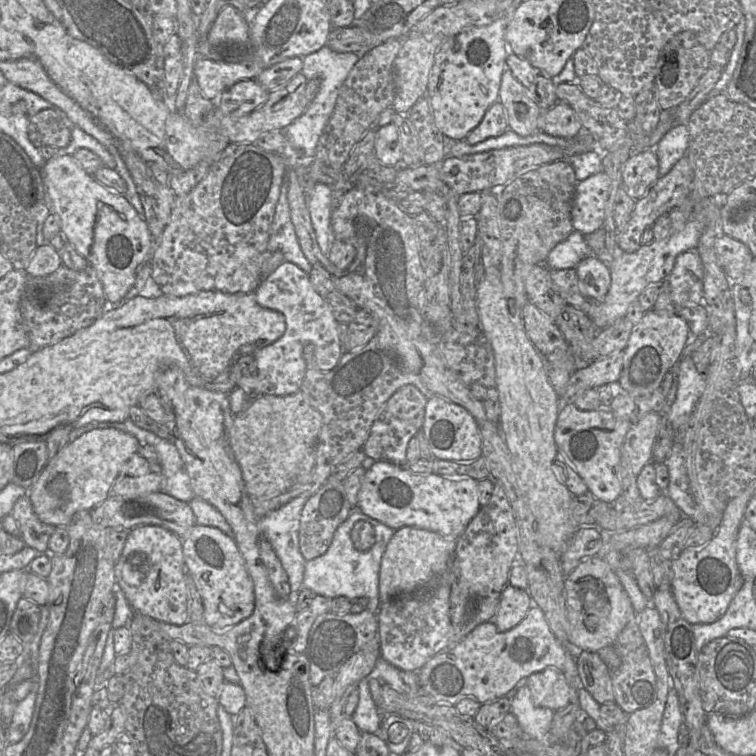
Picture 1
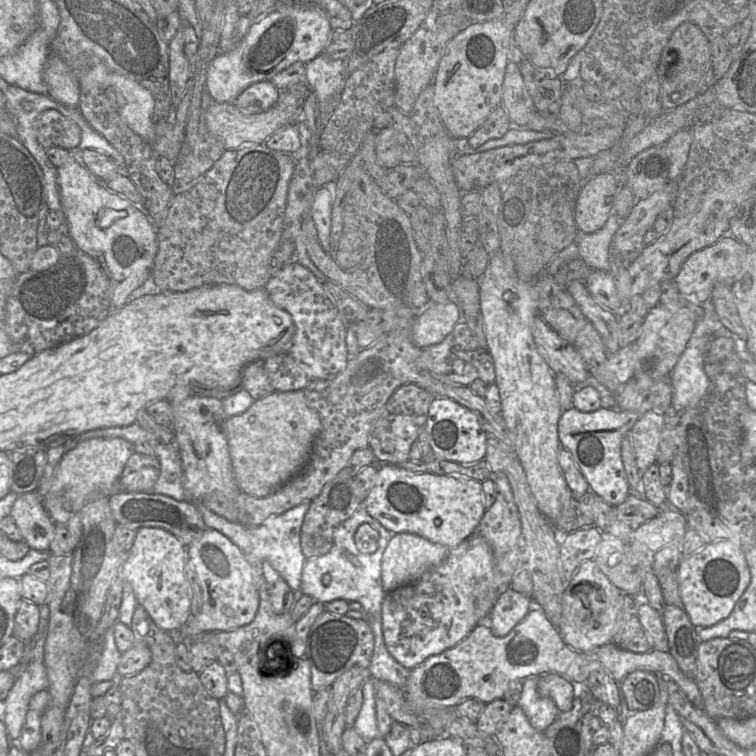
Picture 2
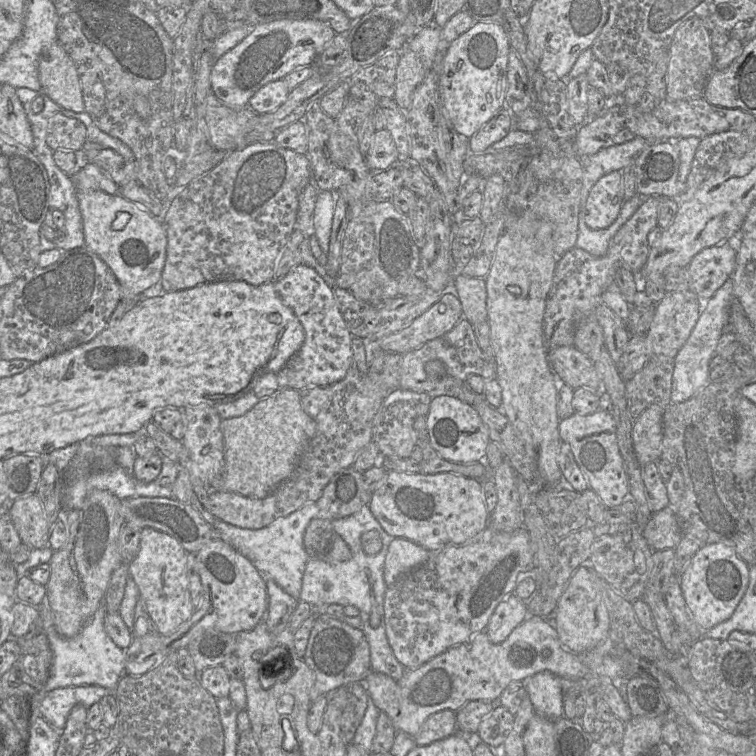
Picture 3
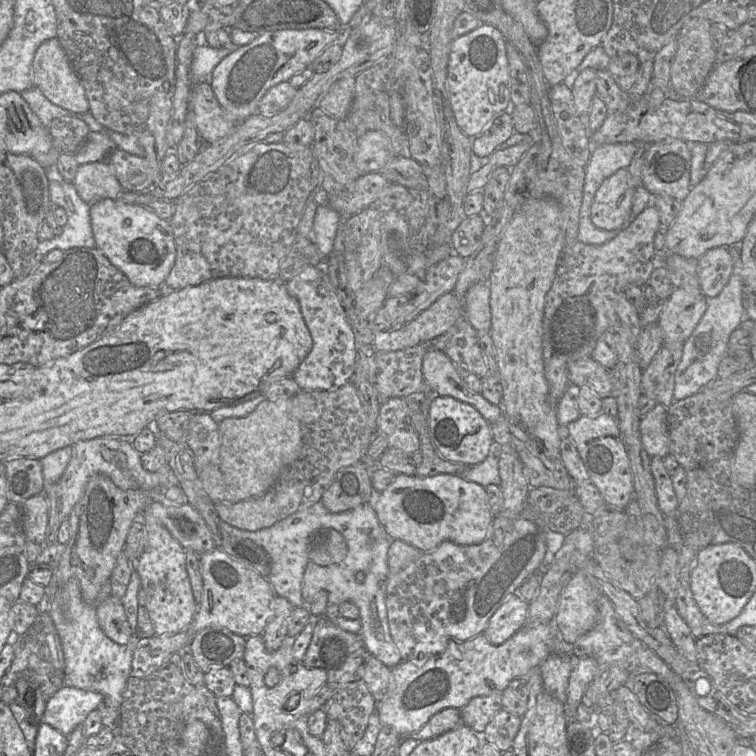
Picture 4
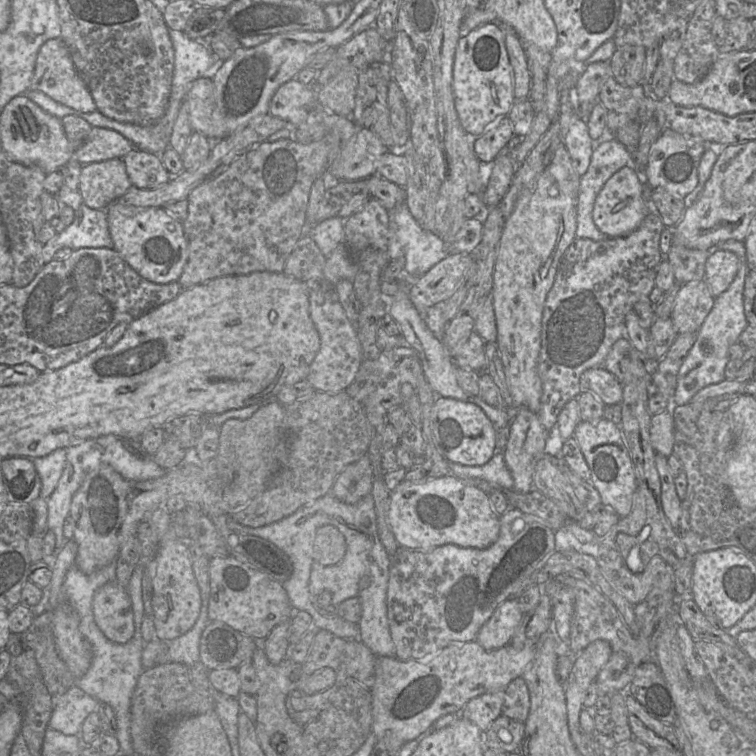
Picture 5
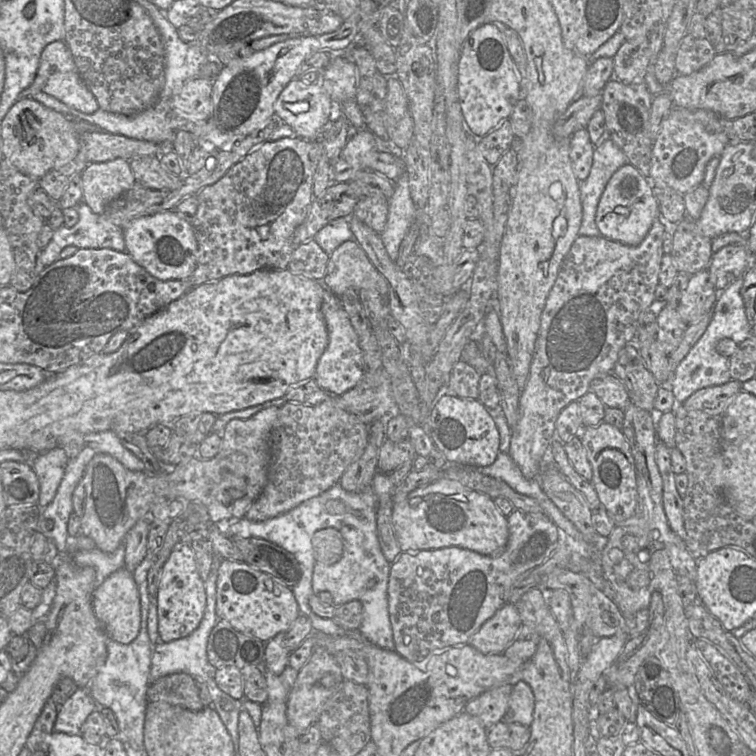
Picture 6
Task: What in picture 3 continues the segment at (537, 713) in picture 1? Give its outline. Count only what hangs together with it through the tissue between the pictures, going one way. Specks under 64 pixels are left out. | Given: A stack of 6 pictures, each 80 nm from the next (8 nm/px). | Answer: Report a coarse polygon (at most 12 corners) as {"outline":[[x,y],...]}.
{"outline":[[549,671],[525,680],[538,714],[563,716],[563,679]]}

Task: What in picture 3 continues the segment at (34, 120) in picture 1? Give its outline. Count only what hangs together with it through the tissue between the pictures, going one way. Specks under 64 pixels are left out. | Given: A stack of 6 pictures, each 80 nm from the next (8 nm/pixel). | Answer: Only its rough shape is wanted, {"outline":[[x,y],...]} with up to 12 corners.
{"outline":[[60,113],[48,120],[46,143],[76,152],[86,141],[86,127]]}

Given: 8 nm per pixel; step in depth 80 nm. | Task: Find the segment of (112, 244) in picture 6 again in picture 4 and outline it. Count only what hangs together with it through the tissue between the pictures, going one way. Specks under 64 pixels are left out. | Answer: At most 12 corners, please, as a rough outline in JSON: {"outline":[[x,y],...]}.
{"outline":[[56,165],[44,169],[50,206],[63,208],[61,235],[39,242],[54,249],[95,248],[90,205]]}

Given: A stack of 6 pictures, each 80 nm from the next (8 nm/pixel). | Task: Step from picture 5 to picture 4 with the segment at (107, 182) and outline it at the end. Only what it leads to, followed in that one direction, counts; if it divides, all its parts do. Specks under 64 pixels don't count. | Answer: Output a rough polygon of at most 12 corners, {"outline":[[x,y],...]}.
{"outline":[[107,161],[79,165],[73,185],[89,205],[123,191]]}

